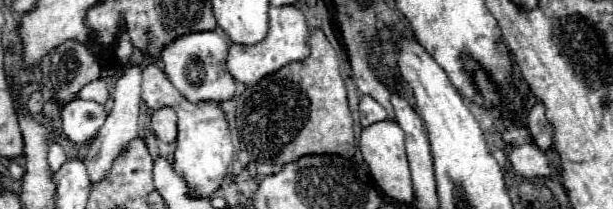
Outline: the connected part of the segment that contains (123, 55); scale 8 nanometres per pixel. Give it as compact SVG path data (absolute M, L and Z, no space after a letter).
M120 34L120 38L118 38L118 50L116 50L116 56L118 56L118 60L122 62L122 66L126 66L126 64L130 62L132 52L134 52L134 48L132 48L132 44L130 44L130 38L128 38L126 34Z

